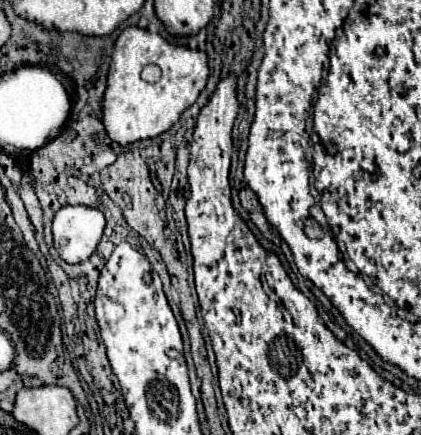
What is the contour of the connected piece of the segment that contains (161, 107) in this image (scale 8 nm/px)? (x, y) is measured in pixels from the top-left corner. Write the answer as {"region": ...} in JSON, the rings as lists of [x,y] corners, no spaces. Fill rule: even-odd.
{"region":[[[128,26],[116,40],[114,56],[108,72],[108,86],[104,92],[104,126],[108,136],[118,144],[130,144],[144,138],[154,138],[166,132],[180,114],[196,102],[210,76],[208,54],[190,46],[178,46],[152,34],[140,26]],[[146,64],[162,68],[162,78],[156,84],[144,82],[140,72]]]}

